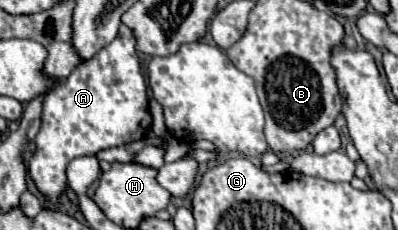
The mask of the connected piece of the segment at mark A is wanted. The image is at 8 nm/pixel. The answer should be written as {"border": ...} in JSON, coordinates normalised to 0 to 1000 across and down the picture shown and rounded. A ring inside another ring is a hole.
{"border":[[[299,113],[294,165],[254,209],[229,261],[204,270],[168,348],[113,409],[103,557],[88,591],[93,652],[83,661],[68,739],[108,870],[148,896],[168,817],[163,739],[183,687],[229,678],[249,652],[304,635],[369,591],[379,548],[374,435],[364,339],[349,296],[339,165],[319,113]]]}

